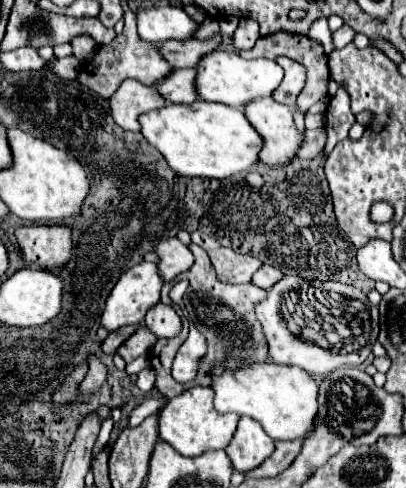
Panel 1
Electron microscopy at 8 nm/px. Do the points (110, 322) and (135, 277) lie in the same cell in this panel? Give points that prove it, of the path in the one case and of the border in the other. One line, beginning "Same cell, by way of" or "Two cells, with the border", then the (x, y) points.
Same cell, by way of (119, 300)

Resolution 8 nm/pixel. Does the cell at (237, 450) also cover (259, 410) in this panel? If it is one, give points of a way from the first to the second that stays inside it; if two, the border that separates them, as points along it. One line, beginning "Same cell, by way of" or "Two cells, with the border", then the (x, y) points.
Two cells, with the border (241, 417), (249, 416), (256, 420), (256, 422), (259, 422), (262, 428), (264, 428), (264, 432), (275, 441)

